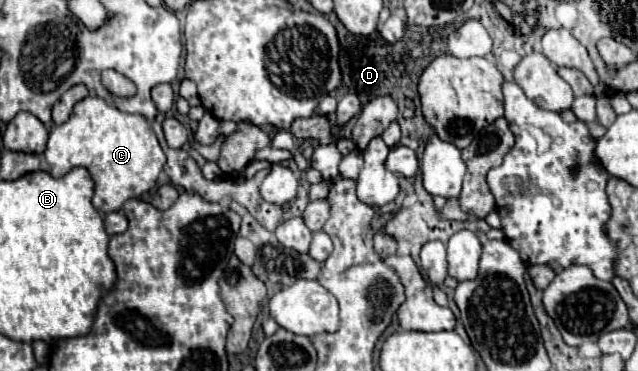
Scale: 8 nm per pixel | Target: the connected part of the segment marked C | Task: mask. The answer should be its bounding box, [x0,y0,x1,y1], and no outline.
[43,96,165,214]

